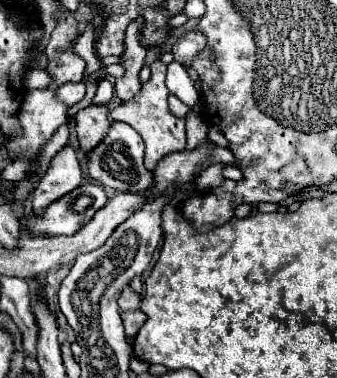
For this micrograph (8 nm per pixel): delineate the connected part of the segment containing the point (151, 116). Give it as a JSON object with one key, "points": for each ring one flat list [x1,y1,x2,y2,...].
{"points":[[157,59,151,65,151,79,147,83,143,83,143,87,135,95,135,99,111,109,111,117,115,121,129,123,143,137,143,141,145,141,145,167,149,171,153,171,157,161,163,159,167,153,181,151,181,149,185,149,185,143,187,143,185,141,185,117,175,117,167,105,169,89,165,85,165,71,167,71,167,65]]}

